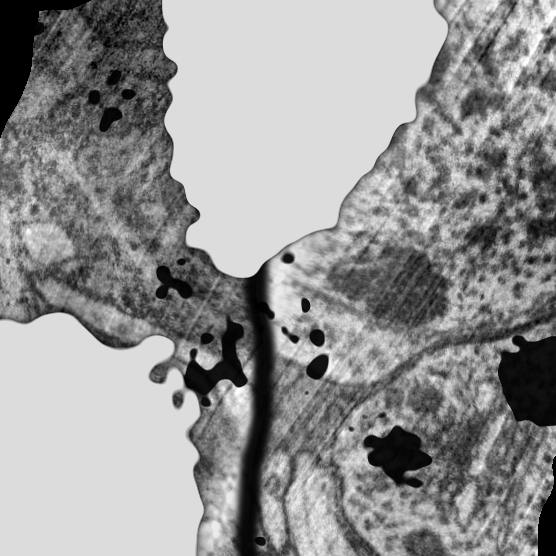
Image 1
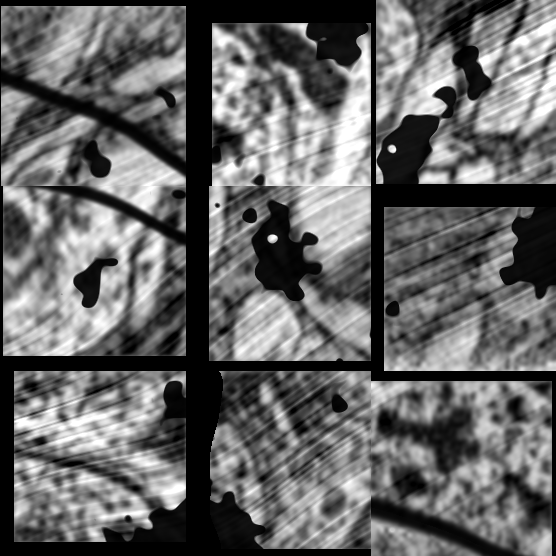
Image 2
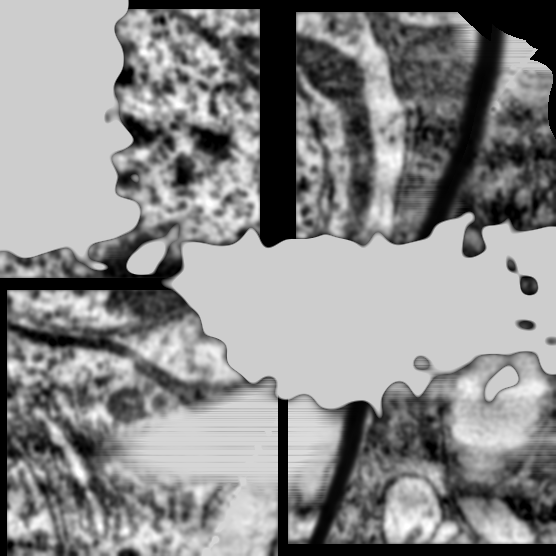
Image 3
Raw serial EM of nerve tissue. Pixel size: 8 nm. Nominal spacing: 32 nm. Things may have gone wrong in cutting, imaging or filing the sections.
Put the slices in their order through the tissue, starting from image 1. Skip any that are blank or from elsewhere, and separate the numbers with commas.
1, 3, 2

